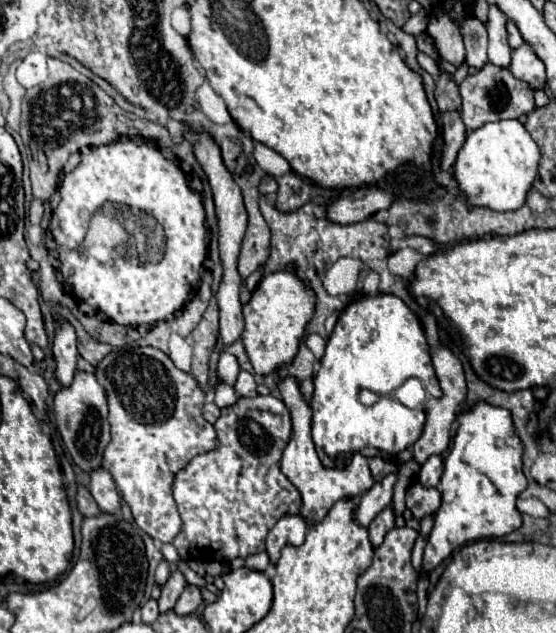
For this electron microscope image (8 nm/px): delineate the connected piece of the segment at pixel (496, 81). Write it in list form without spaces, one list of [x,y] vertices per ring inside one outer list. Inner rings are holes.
[[[487,62],[481,70],[477,70],[475,74],[467,76],[461,84],[459,84],[459,94],[461,94],[461,118],[467,126],[467,130],[471,128],[479,128],[479,124],[487,124],[491,120],[505,120],[505,118],[519,118],[521,114],[531,112],[531,108],[535,108],[535,100],[533,100],[533,90],[527,82],[517,80],[509,68],[501,68],[495,66],[491,62]]]

